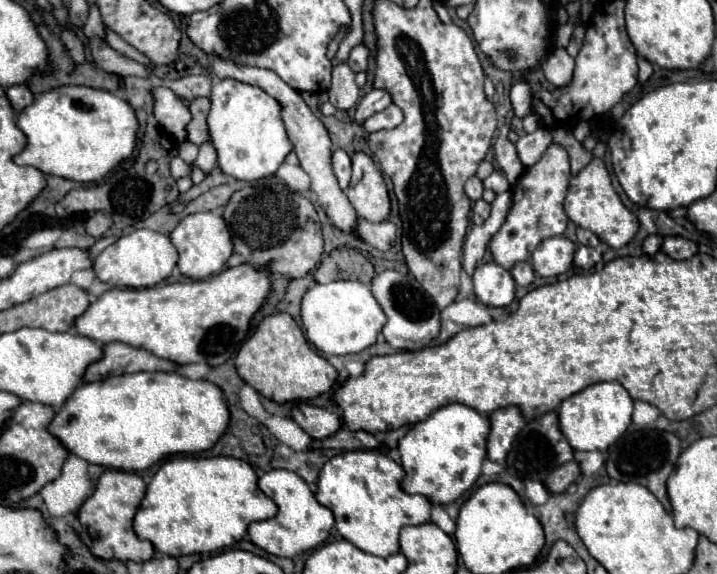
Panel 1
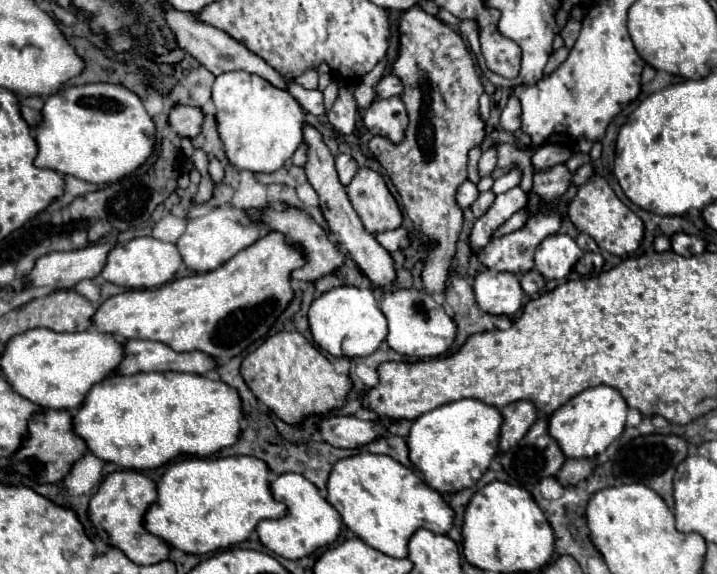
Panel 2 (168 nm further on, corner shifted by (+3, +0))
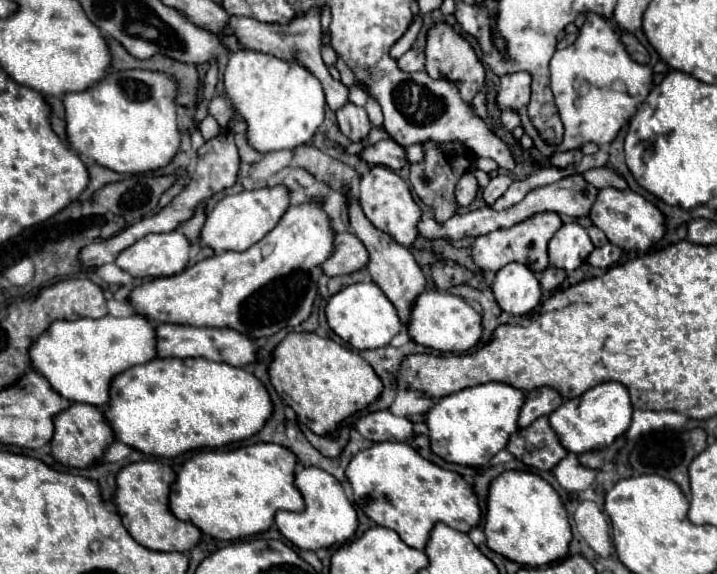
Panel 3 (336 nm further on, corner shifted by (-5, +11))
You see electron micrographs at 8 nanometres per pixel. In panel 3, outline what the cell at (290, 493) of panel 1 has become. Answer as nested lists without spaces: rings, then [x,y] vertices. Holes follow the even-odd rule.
[[[304,467],[296,473],[296,487],[306,501],[304,513],[276,513],[276,525],[288,541],[292,541],[298,549],[316,551],[320,547],[344,545],[356,535],[358,513],[336,477],[318,467]]]

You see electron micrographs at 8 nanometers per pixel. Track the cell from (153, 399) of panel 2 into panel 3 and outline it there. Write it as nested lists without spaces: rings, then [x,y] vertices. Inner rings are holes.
[[[204,357],[194,359],[160,359],[134,365],[116,375],[110,387],[110,403],[106,419],[110,421],[116,439],[156,457],[178,457],[198,447],[222,447],[256,435],[272,415],[272,399],[264,383],[250,371],[232,367],[228,363],[210,361]]]

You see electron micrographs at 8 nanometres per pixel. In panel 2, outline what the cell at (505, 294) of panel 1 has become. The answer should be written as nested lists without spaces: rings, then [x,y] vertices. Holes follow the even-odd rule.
[[[484,270],[474,278],[474,296],[478,306],[496,316],[512,316],[522,306],[522,288],[516,274]]]

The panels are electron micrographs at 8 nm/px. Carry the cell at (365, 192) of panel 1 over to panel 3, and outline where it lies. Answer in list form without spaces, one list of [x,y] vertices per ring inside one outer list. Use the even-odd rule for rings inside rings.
[[[376,165],[366,175],[362,175],[362,179],[360,179],[360,207],[362,207],[364,215],[368,217],[368,221],[376,229],[388,233],[398,245],[410,249],[414,245],[414,241],[418,239],[416,225],[422,217],[422,209],[418,207],[418,203],[414,203],[414,199],[410,195],[410,187],[392,169]]]

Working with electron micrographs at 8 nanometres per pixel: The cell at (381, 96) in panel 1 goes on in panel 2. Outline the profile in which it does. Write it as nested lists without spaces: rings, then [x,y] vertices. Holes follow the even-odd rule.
[[[388,74],[376,86],[376,100],[384,100],[384,98],[390,98],[390,96],[398,96],[400,92],[402,92],[400,80],[396,76]]]

